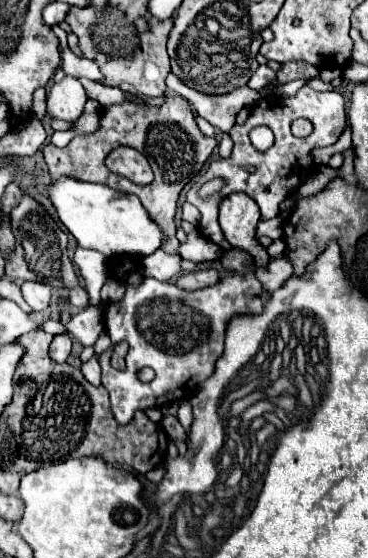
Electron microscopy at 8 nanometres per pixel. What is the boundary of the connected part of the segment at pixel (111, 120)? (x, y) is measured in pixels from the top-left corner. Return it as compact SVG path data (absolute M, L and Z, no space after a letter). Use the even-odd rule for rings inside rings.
M169 95L161 107L147 107L147 105L137 105L137 103L129 101L129 103L121 103L121 105L103 107L99 111L99 115L101 115L101 123L95 133L75 135L71 139L71 143L63 149L59 149L55 145L43 147L51 183L55 183L55 179L61 179L61 177L71 177L77 181L103 183L103 185L109 185L123 193L135 193L141 199L143 207L149 211L151 219L167 235L167 243L163 245L163 251L177 253L175 249L179 247L179 241L175 239L175 229L177 229L175 211L177 211L179 193L201 171L201 167L209 159L211 151L215 149L217 141L201 133L195 117L191 113L189 103L179 95ZM121 145L133 147L147 157L147 161L155 173L155 179L149 185L131 183L125 177L119 177L107 169L105 157L113 151L113 147L121 147Z

